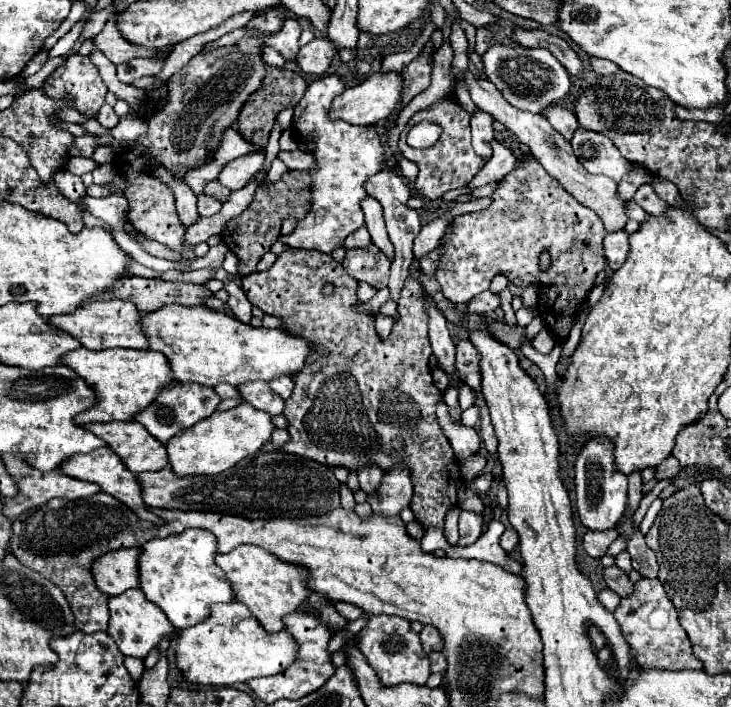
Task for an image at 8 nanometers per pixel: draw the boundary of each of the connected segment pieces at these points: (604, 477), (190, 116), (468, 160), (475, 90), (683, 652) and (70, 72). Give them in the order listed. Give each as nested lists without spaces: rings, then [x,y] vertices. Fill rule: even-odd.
[[[602,436],[588,438],[576,456],[574,472],[576,472],[574,476],[576,508],[582,524],[588,530],[614,528],[626,510],[626,490],[628,490],[626,476],[614,470],[614,444]]]
[[[246,38],[228,48],[196,54],[188,66],[170,78],[168,104],[146,104],[144,118],[150,128],[148,134],[138,138],[138,146],[134,150],[124,150],[114,156],[116,168],[128,172],[130,176],[130,186],[124,192],[130,204],[128,222],[148,238],[154,238],[178,252],[182,256],[180,262],[174,262],[178,268],[188,268],[196,260],[196,254],[192,246],[184,244],[186,226],[178,218],[170,188],[152,176],[150,162],[156,160],[176,176],[184,176],[190,168],[212,156],[212,152],[218,148],[222,130],[236,122],[246,98],[260,88],[260,80],[264,78],[264,62],[260,58],[262,46],[262,38]]]
[[[442,100],[440,104],[434,104],[426,110],[420,110],[416,112],[410,122],[406,124],[404,132],[400,134],[400,142],[398,142],[398,148],[402,150],[402,154],[416,162],[420,172],[416,176],[416,190],[430,198],[430,200],[436,200],[441,198],[447,191],[453,190],[464,186],[464,184],[470,184],[470,180],[476,176],[476,172],[484,166],[484,162],[474,154],[472,146],[470,146],[470,114],[456,102],[450,102],[450,100]],[[418,122],[434,122],[438,126],[442,126],[442,136],[438,138],[438,142],[434,146],[430,146],[428,150],[416,150],[412,146],[406,144],[406,132],[418,124]]]
[[[468,70],[466,74],[462,74],[462,76],[458,76],[458,80],[462,80],[462,82],[466,84],[466,88],[468,88],[468,92],[470,92],[470,96],[472,96],[472,100],[474,100],[474,104],[476,104],[478,110],[484,110],[484,112],[488,112],[490,116],[494,116],[494,118],[496,118],[500,124],[504,124],[520,142],[528,144],[530,152],[532,152],[534,158],[544,166],[544,170],[546,170],[552,178],[556,178],[556,180],[566,188],[566,192],[570,192],[580,204],[588,206],[590,210],[594,210],[594,212],[602,218],[604,228],[606,228],[608,234],[618,232],[618,230],[624,228],[628,216],[624,214],[624,200],[620,200],[618,194],[616,194],[616,184],[614,184],[610,178],[606,178],[606,176],[588,174],[588,172],[582,168],[582,164],[576,160],[570,142],[566,142],[564,136],[558,134],[558,132],[550,126],[550,122],[546,122],[544,116],[540,116],[540,114],[530,114],[530,112],[522,112],[522,110],[510,106],[510,104],[502,98],[502,94],[498,92],[498,88],[496,88],[490,80],[480,80],[480,78],[476,78],[470,70]]]
[[[642,578],[636,582],[634,592],[628,598],[622,598],[614,618],[618,620],[626,642],[630,642],[632,656],[642,668],[648,670],[702,670],[702,662],[694,658],[692,644],[686,630],[678,620],[678,612],[658,578]]]
[[[80,54],[68,56],[64,66],[48,76],[44,90],[52,98],[70,96],[72,106],[88,118],[94,118],[98,114],[98,108],[104,104],[106,96],[106,86],[96,66],[88,56]]]

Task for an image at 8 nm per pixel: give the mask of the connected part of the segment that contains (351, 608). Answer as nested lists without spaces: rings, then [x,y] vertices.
[[[336,602],[334,608],[336,608],[338,614],[344,616],[346,620],[356,620],[356,618],[362,614],[362,610],[358,610],[358,606],[354,606],[354,604],[346,604],[346,602]]]

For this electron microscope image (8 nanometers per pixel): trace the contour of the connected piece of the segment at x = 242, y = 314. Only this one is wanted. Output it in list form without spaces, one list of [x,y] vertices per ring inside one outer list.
[[[234,282],[224,284],[224,288],[226,288],[228,294],[230,294],[228,306],[230,306],[230,310],[234,312],[234,316],[236,316],[240,322],[250,322],[250,318],[252,318],[252,304],[250,304],[250,300],[246,298],[244,290],[242,290],[238,284],[234,284]]]

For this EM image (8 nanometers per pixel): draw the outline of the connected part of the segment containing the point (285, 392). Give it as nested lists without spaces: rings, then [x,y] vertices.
[[[288,376],[274,378],[274,380],[270,382],[270,388],[272,388],[280,398],[288,400],[288,398],[290,398],[290,394],[292,394],[292,388],[294,388],[294,380],[292,380],[292,378],[288,378]]]

